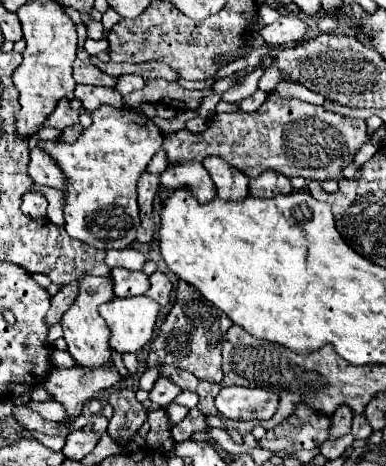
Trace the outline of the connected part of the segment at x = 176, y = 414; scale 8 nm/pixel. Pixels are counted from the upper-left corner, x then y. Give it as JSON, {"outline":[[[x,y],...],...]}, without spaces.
{"outline":[[[171,402],[171,404],[167,406],[167,412],[169,412],[169,416],[171,416],[171,426],[173,426],[173,424],[181,422],[181,420],[187,416],[189,408],[187,408],[187,406],[179,406],[179,404]]]}

